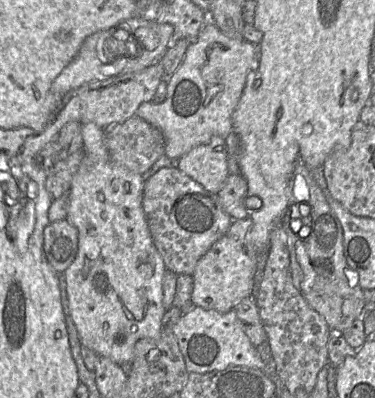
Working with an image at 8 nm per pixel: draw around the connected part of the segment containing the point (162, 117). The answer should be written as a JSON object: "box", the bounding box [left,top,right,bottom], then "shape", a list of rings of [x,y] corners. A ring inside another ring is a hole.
{"box":[135,20,258,161],"shape":[[[207,20],[171,76],[165,100],[161,103],[144,102],[135,115],[163,133],[165,155],[177,161],[193,148],[208,143],[214,136],[228,137],[233,131],[233,113],[244,92],[248,75],[258,67],[256,45],[246,39],[226,35],[213,21]]]}

